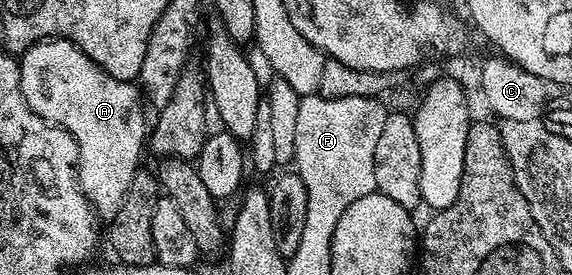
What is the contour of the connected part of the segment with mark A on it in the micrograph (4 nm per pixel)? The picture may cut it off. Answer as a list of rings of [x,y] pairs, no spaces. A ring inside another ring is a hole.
[[[48,39],[31,45],[18,58],[21,75],[21,91],[25,95],[25,103],[38,117],[58,125],[73,135],[79,148],[79,186],[90,205],[95,201],[95,159],[103,161],[103,203],[95,208],[96,214],[104,222],[110,223],[117,215],[125,195],[129,191],[129,183],[133,183],[133,175],[140,168],[139,156],[145,153],[145,125],[143,129],[143,105],[139,102],[139,93],[132,82],[122,81],[109,75],[89,55],[85,55],[72,41]]]

